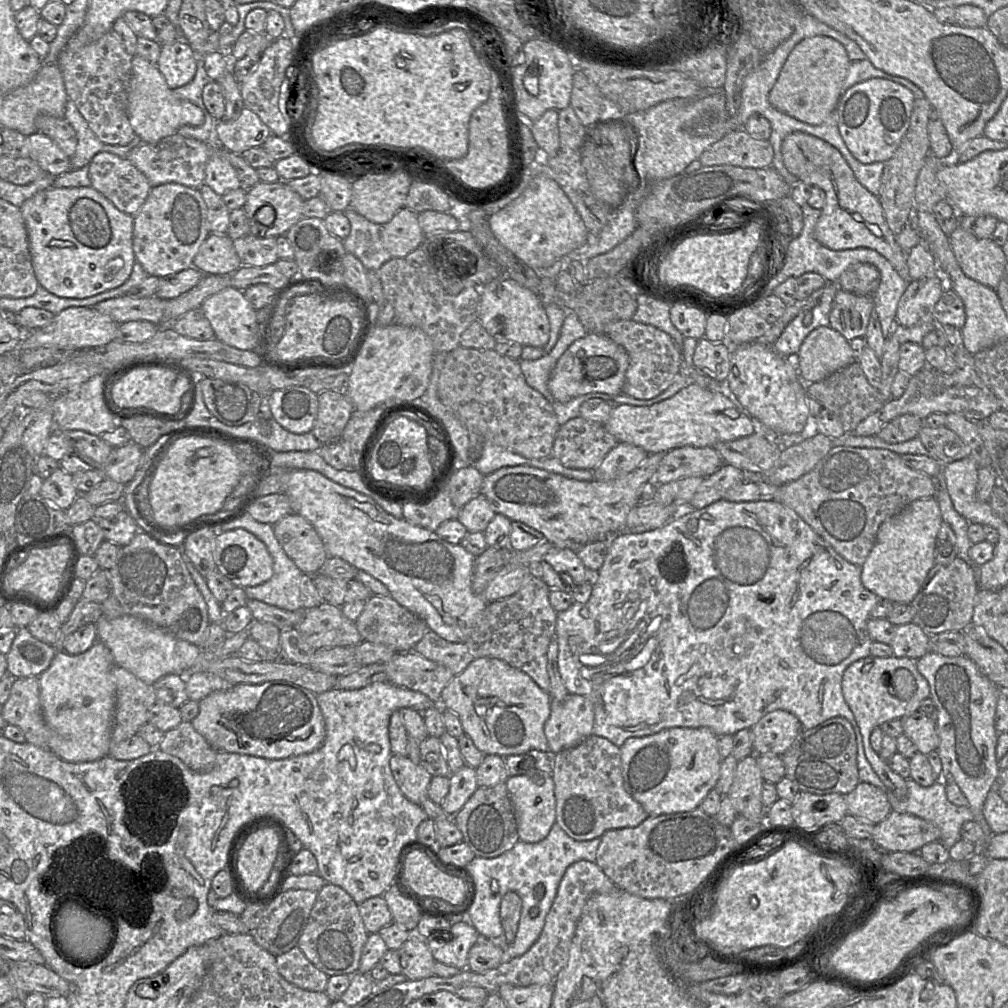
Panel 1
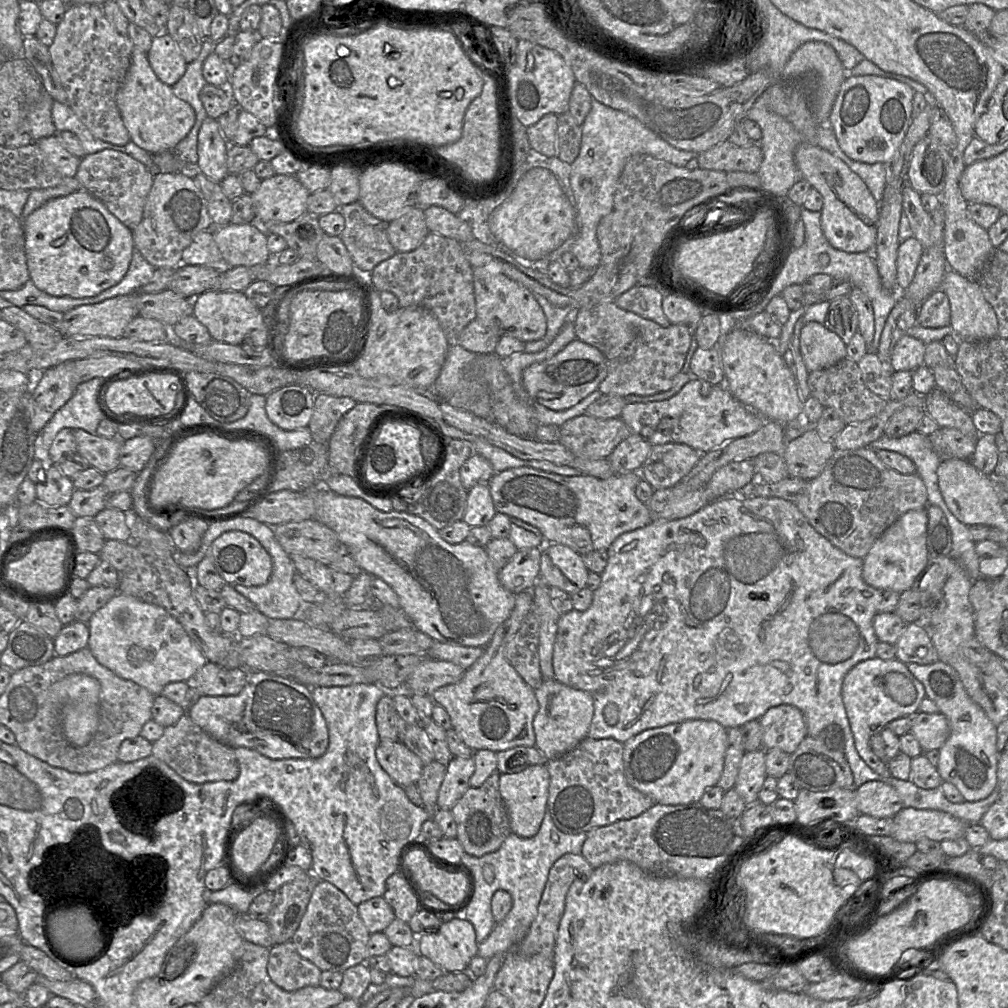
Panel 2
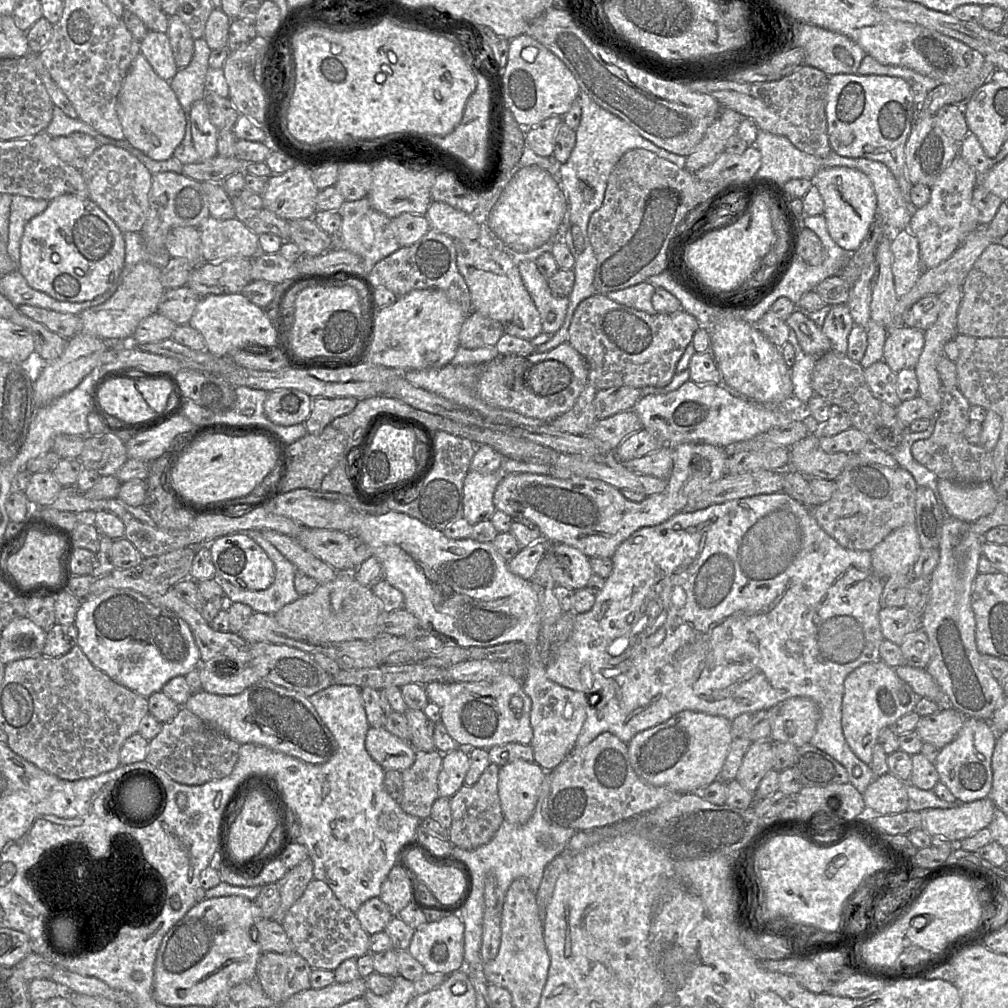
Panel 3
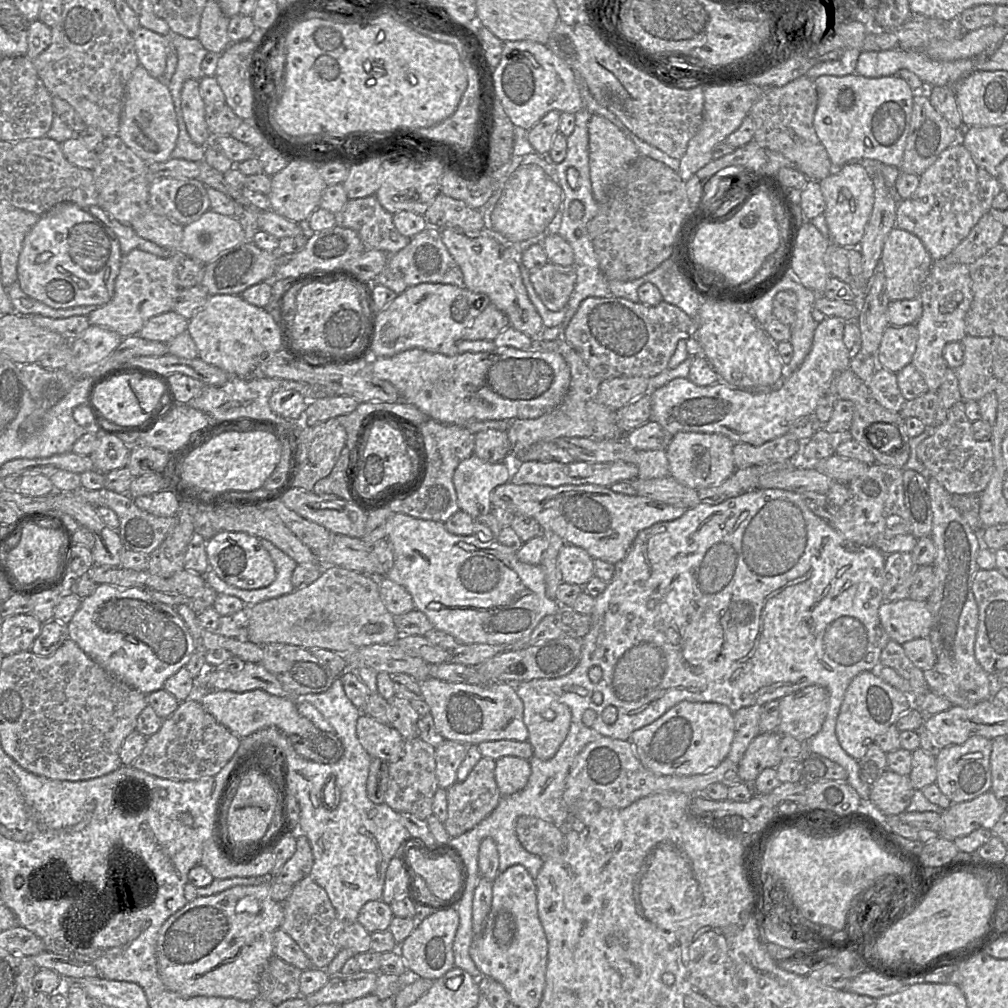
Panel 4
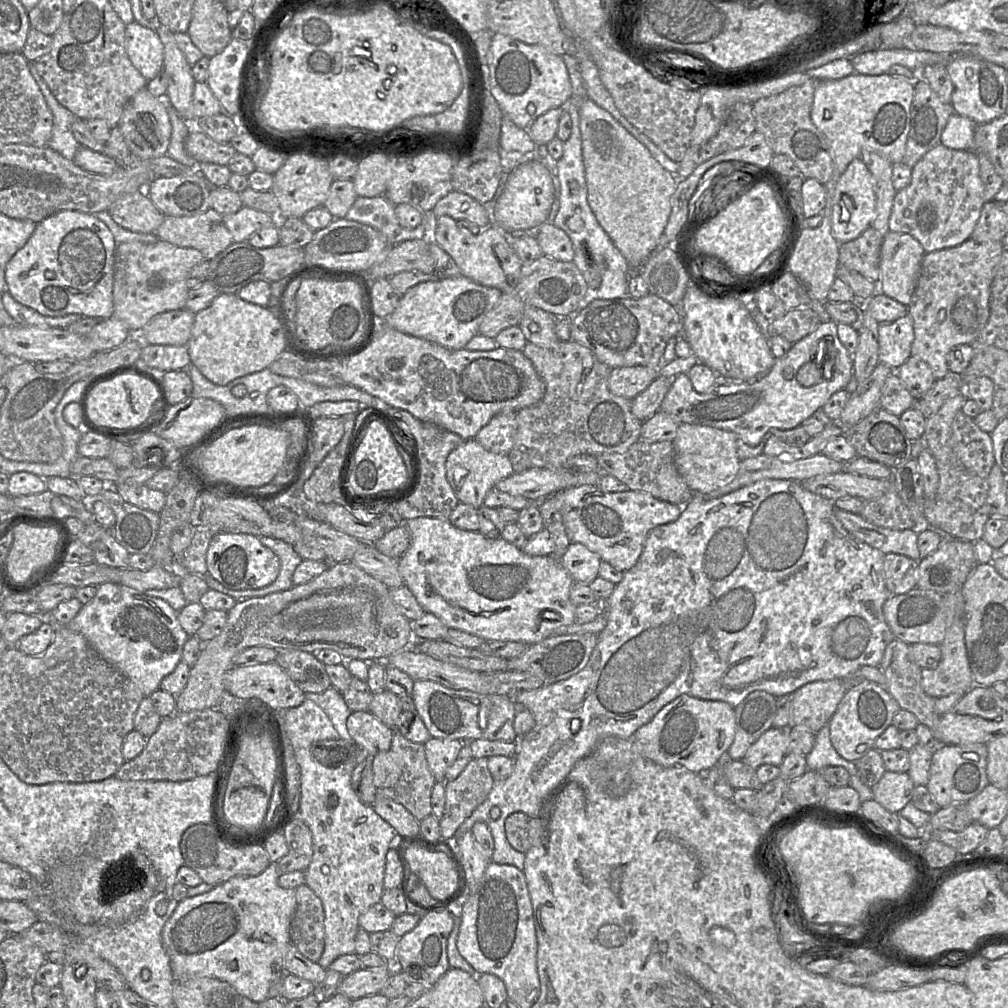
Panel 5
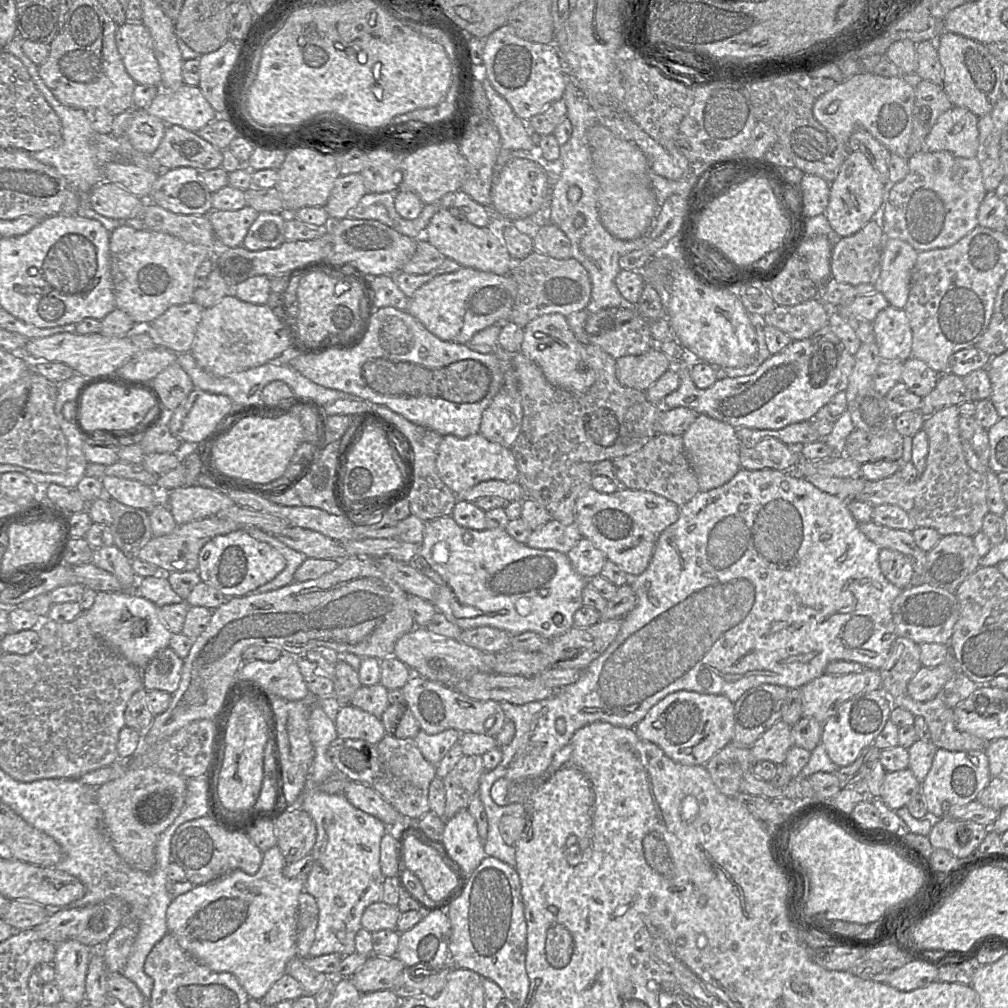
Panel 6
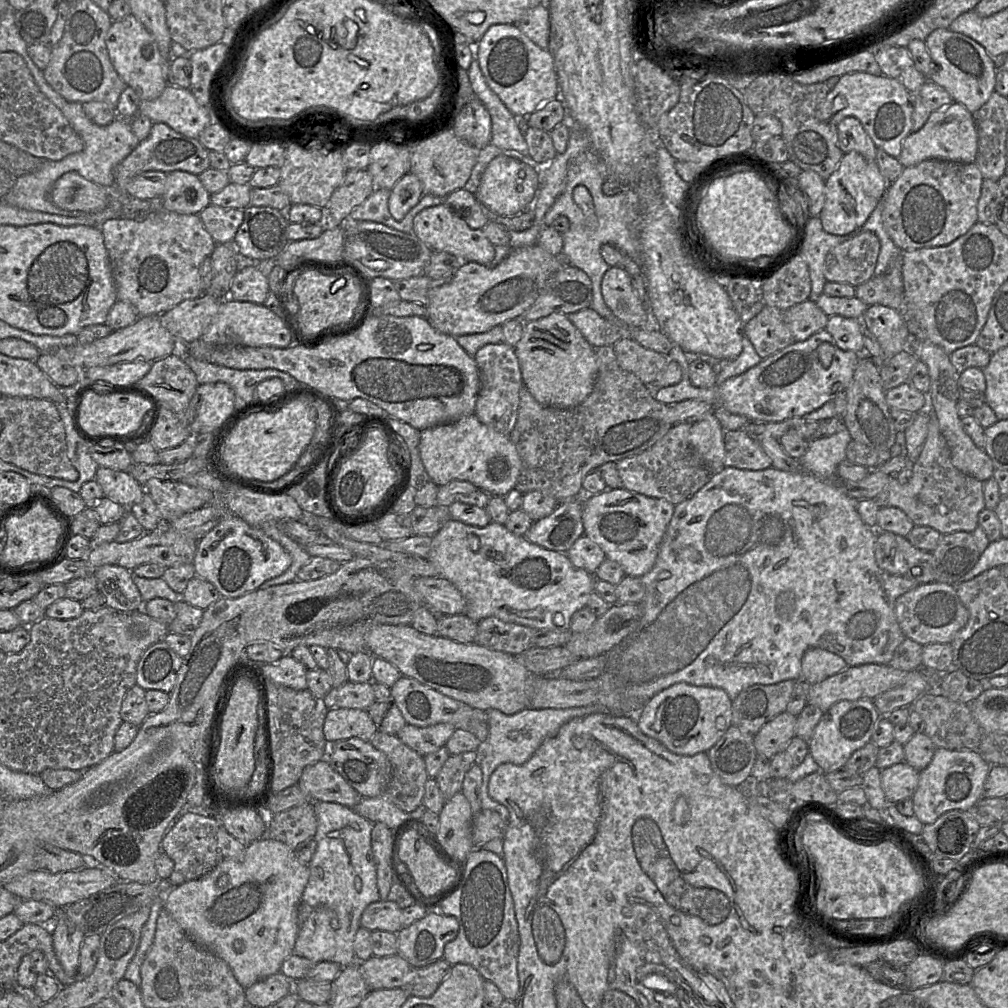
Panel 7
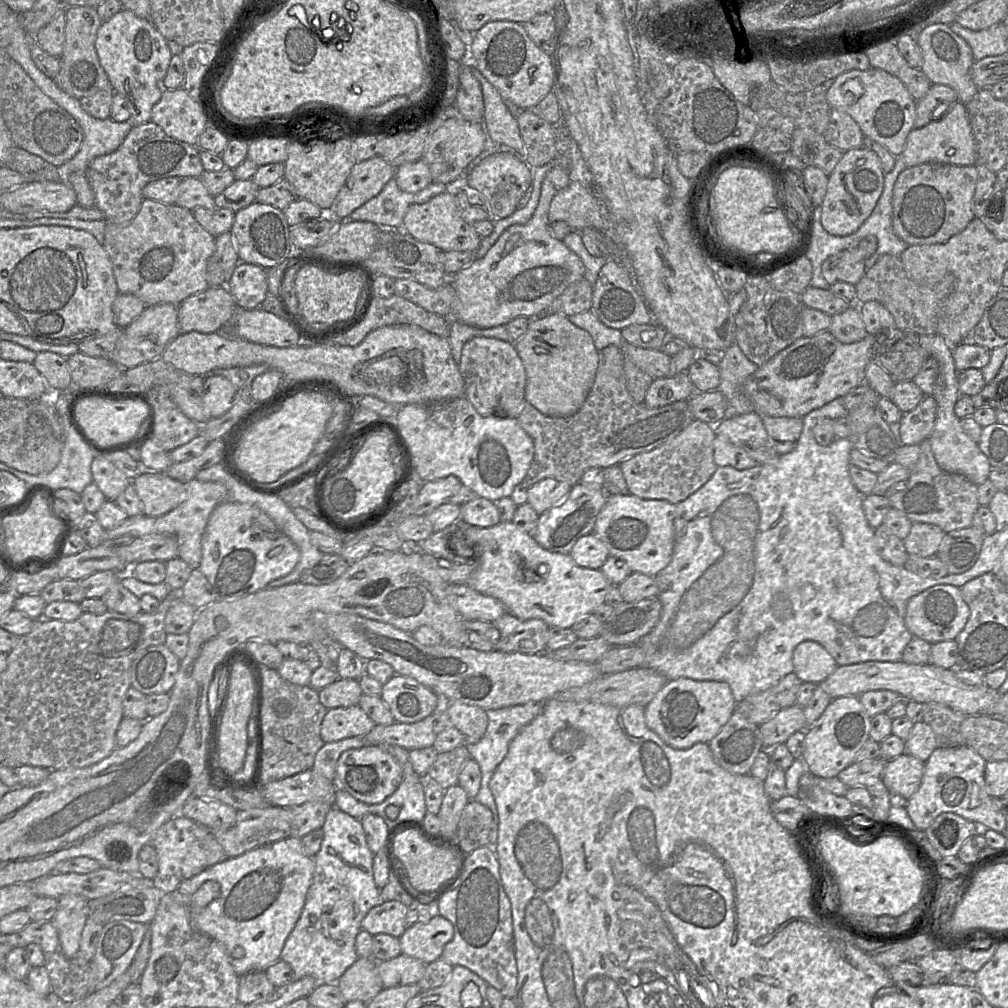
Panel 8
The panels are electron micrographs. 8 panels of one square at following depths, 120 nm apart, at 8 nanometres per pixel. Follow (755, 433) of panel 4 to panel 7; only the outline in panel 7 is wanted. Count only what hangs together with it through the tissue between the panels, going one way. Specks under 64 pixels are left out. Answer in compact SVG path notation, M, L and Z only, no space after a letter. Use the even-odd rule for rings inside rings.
M822 329L807 340L795 341L770 355L741 375L729 378L721 384L715 383L710 388L698 388L690 381L686 352L673 343L668 358L680 365L682 379L677 384L654 389L655 399L666 405L684 400L703 401L714 407L722 405L729 412L747 417L753 422L782 422L790 418L802 418L822 407L826 402L833 400L838 393L847 389L860 360L860 354L841 349L836 345L831 334L826 329ZM822 343L828 343L833 347L833 356L828 367L822 365L817 351Z

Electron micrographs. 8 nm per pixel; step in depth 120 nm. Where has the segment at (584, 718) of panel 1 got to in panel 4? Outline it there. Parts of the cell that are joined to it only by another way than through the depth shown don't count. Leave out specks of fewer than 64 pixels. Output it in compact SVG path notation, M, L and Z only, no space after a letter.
M521 682L515 690L524 705L523 721L528 729L528 742L533 754L541 760L549 760L555 756L570 729L572 714L569 707L556 700L550 694L540 693L528 682Z

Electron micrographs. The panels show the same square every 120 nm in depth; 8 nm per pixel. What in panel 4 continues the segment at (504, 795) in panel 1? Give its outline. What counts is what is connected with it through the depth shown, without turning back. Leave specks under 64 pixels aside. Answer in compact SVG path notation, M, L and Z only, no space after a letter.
M482 757L463 782L447 789L447 819L443 824L450 838L471 830L497 807L501 795L495 780L495 766L495 760Z

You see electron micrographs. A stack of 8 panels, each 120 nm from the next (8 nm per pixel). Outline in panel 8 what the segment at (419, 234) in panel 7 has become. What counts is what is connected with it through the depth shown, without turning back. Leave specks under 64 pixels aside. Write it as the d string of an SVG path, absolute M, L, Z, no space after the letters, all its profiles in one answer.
M441 193L423 204L412 204L408 207L403 219L405 233L414 239L428 243L442 252L469 251L476 252L481 238L460 214L456 197L450 193Z

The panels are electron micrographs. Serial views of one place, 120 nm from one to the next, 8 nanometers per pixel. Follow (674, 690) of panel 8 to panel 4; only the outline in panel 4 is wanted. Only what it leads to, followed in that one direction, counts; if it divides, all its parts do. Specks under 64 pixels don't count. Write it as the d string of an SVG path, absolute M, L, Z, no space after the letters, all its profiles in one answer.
M682 701L654 722L635 730L629 741L648 770L661 775L696 775L716 767L727 757L734 731L734 713L726 705Z

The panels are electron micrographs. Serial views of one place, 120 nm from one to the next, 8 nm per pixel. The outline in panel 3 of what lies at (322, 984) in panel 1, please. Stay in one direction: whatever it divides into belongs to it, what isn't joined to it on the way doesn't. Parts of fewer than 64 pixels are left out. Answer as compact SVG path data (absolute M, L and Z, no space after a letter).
M263 952L257 966L257 978L276 1003L283 1003L294 994L311 988L312 968L298 953Z

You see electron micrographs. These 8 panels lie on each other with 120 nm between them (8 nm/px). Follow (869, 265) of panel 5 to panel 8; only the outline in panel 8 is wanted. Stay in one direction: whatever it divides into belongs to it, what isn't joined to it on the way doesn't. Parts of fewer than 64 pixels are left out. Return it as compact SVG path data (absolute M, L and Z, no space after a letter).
M875 236L863 238L857 246L829 256L822 263L823 277L830 285L836 282L856 285L866 271L865 261L874 254L876 249Z

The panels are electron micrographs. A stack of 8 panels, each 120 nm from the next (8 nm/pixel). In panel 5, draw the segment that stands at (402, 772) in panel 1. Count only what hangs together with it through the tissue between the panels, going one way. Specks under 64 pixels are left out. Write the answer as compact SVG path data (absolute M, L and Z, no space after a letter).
M369 711L351 712L346 725L354 743L368 756L390 749L394 731Z

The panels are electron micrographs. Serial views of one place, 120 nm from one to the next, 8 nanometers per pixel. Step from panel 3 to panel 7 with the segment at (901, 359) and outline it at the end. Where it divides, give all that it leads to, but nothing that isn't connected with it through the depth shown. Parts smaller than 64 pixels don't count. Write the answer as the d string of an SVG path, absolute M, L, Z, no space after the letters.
M873 304L867 307L861 321L879 341L885 359L908 349L910 333L896 310Z

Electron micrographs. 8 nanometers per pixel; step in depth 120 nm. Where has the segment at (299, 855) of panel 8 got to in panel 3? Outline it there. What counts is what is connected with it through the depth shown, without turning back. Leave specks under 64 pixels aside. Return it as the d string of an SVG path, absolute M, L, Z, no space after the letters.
M222 896L204 899L197 902L186 914L180 919L163 937L161 945L157 952L155 962L155 974L154 974L154 985L153 985L153 997L154 999L166 1006L201 1006L201 1007L214 1007L220 999L225 996L230 989L234 986L249 981L256 977L256 971L258 962L263 954L262 949L257 941L255 924L261 918L261 910L255 904L254 901L249 900L244 896Z

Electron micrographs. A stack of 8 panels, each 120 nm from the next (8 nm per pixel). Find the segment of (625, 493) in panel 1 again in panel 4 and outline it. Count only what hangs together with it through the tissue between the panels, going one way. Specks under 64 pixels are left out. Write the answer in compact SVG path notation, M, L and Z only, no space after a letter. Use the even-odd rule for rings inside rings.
M678 432L666 448L670 476L689 488L716 486L728 479L736 470L733 446L734 442L723 434ZM510 481L497 486L490 495L492 508L502 508L515 516L535 519L542 530L550 530L560 536L565 544L586 550L593 559L616 564L621 561L638 533L663 521L681 517L686 509L650 498L615 493L609 487L599 485L563 485L559 487L534 484L516 485Z

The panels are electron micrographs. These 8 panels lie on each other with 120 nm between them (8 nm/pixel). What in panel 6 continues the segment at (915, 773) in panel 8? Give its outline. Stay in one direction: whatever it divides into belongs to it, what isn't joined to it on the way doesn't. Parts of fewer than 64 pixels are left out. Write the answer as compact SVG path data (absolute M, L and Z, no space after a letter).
M908 768L895 772L886 772L880 798L891 810L905 807L910 799L920 792L921 783Z

